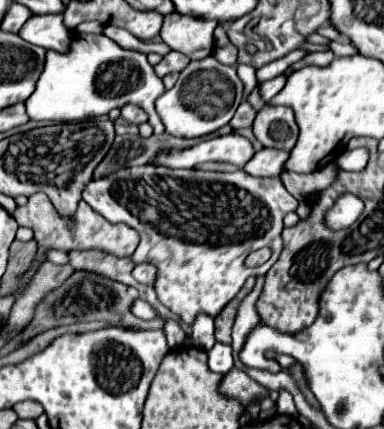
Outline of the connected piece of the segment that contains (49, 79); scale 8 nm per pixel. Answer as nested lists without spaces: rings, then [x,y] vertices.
[[[71,30],[71,52],[61,54],[61,52],[51,52],[47,50],[47,60],[45,68],[37,80],[35,92],[25,100],[27,116],[31,120],[49,120],[49,122],[75,122],[75,120],[87,120],[95,118],[101,114],[107,114],[113,108],[121,108],[121,104],[133,102],[133,104],[143,104],[145,112],[149,114],[149,124],[153,126],[155,134],[163,134],[165,128],[155,112],[155,100],[165,92],[163,80],[155,76],[153,66],[147,62],[147,56],[141,52],[133,50],[123,50],[117,46],[113,40],[101,34],[81,34]]]

